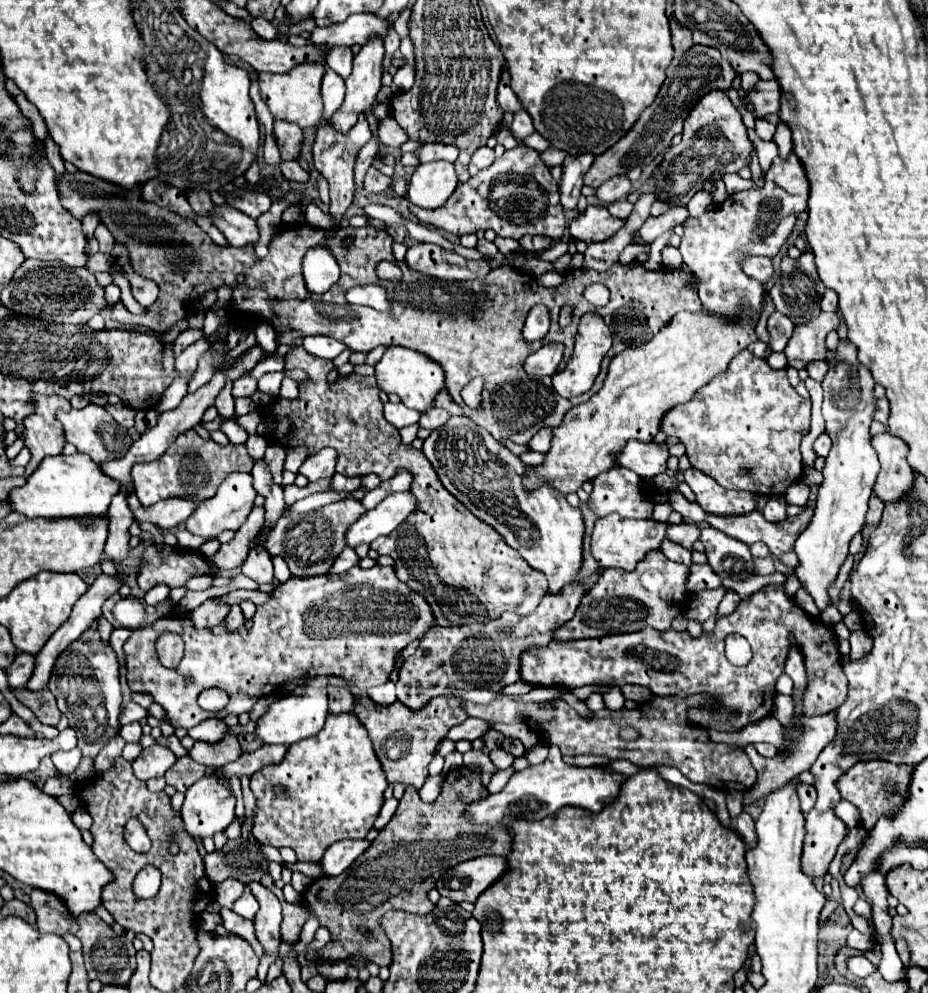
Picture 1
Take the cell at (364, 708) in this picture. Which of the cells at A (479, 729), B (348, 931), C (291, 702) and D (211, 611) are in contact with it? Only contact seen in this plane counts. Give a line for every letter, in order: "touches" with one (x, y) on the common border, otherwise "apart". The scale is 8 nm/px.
A: touches (456, 725)
B: touches (412, 786)
C: apart
D: apart

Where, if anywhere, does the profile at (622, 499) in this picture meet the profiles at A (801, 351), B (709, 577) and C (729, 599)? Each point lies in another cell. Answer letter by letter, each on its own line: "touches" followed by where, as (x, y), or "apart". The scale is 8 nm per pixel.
A: apart
B: apart
C: apart

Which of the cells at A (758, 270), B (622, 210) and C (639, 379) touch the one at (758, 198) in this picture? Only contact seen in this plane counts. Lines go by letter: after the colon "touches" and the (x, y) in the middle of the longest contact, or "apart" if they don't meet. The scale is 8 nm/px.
A: touches (746, 273)
B: apart
C: touches (727, 319)

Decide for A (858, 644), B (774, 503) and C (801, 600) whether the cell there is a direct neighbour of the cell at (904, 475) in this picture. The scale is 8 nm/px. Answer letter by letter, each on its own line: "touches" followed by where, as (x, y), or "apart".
A: apart
B: apart
C: apart

